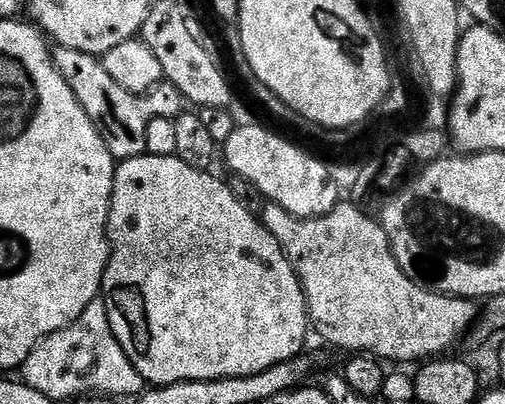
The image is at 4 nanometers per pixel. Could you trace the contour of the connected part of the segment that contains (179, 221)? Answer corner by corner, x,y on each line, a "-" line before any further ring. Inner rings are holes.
144,154
137,158
129,158
128,160
118,161
115,169
115,181
113,182
113,194
111,195
111,209
109,210
109,218
107,219
107,236
111,239
111,257
107,263
107,269
103,275
103,290
101,299
105,302
107,313
109,314
109,326
113,330
113,334
117,338
117,342
121,342
121,350
125,350
125,354
129,358
129,362
133,362
133,366
137,370
137,374
141,374
141,378
148,385
162,386
165,384
180,384
186,380
224,380
230,376
252,376
261,370
269,370
269,366
277,366
286,360
293,360
296,356
304,351
303,343
307,340
307,332
309,336
309,317
307,314
307,299
303,293
301,282
297,278
297,274
293,270
293,266
289,262
287,253
283,251
283,247
277,242
277,238
273,238
273,234
269,234
269,230
263,225
262,219
249,211
245,210
245,206
237,200
230,192
228,185
222,180
219,181
215,174
211,172
202,172
193,166
189,166
185,162
181,162
178,156
168,154
168,156
151,156
152,154

